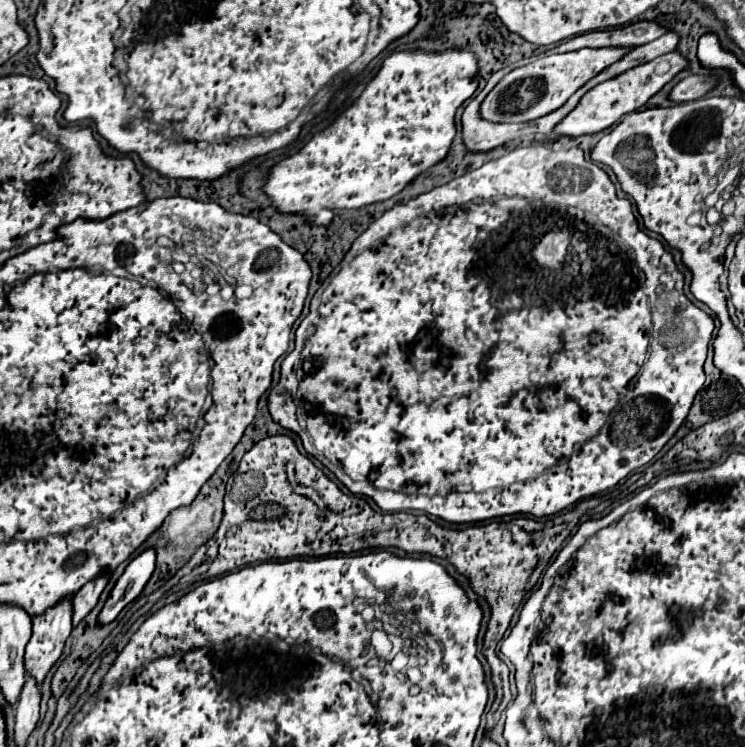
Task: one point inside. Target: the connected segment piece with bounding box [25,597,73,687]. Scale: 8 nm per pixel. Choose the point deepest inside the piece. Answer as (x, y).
(50, 631)

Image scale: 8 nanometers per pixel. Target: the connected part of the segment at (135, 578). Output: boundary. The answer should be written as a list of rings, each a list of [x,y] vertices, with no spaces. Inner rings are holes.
[[[145,551],[141,555],[137,555],[125,569],[125,573],[119,577],[119,581],[115,583],[113,591],[109,593],[109,599],[105,601],[103,611],[97,617],[99,625],[109,625],[111,621],[117,619],[117,615],[131,603],[135,601],[143,587],[147,585],[151,573],[155,569],[155,551]]]

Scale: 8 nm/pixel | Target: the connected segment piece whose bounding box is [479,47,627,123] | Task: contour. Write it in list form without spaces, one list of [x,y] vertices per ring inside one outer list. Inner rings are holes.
[[[579,49],[563,55],[549,55],[543,59],[537,59],[529,65],[513,69],[509,75],[505,75],[483,99],[481,103],[481,117],[491,123],[527,123],[535,121],[557,107],[561,107],[581,85],[587,83],[593,75],[597,75],[601,69],[605,69],[609,63],[615,63],[625,55],[627,49]]]

